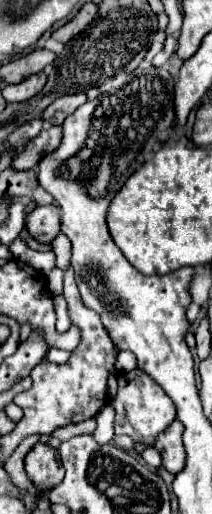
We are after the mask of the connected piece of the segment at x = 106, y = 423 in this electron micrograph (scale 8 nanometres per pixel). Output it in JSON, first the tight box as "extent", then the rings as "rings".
{"extent":[93,404,115,444],"rings":[[[107,404],[107,406],[95,416],[95,420],[97,420],[97,430],[93,432],[93,438],[97,440],[97,444],[109,444],[109,442],[113,440],[113,416],[115,416],[115,412],[113,412],[111,404]]]}

